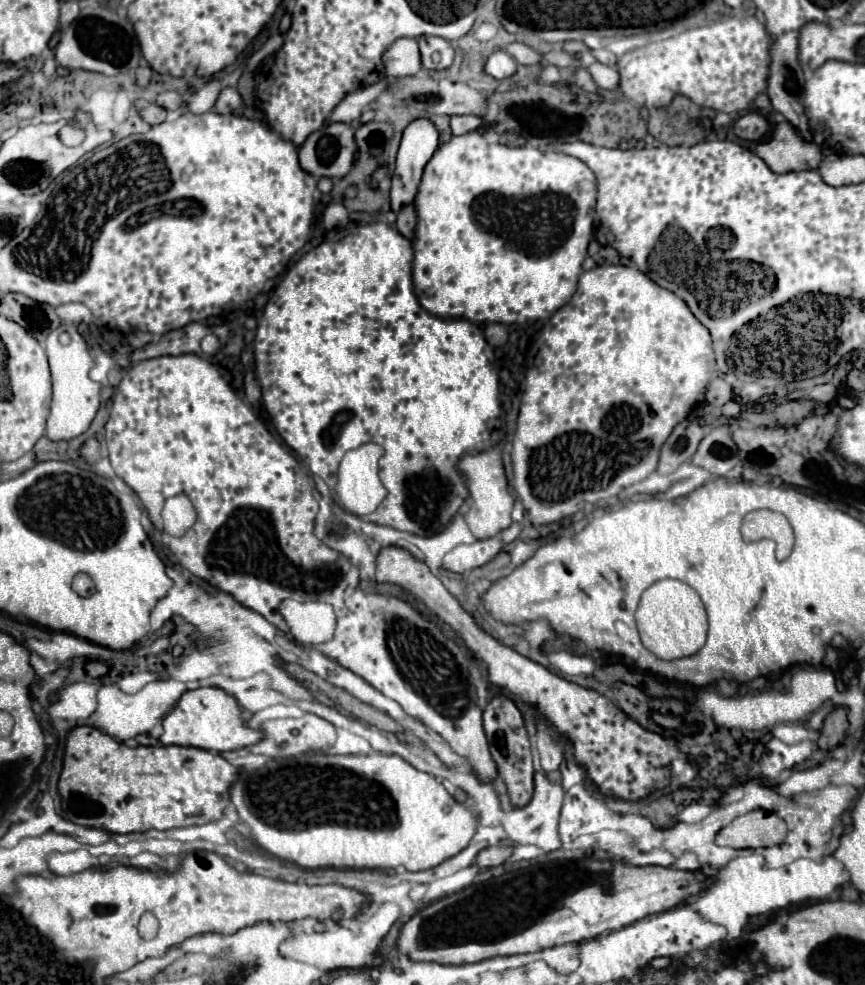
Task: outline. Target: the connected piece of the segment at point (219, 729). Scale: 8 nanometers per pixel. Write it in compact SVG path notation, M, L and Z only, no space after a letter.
M204 686L204 688L188 690L180 696L180 700L170 710L170 714L164 716L164 720L162 720L164 732L160 736L160 742L166 746L170 746L170 744L194 746L194 748L216 750L216 752L252 746L264 738L264 730L250 728L242 714L244 712L242 712L238 700L222 688Z

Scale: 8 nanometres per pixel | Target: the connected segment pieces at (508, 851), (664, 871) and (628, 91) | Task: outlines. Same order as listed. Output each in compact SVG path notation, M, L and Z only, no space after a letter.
M488 846L478 854L476 864L480 868L490 868L490 866L504 864L510 856L512 856L512 846Z
M610 858L542 862L474 884L426 906L404 924L398 950L414 962L472 964L568 942L586 942L680 906L690 896L710 888L712 882L710 876L694 870L632 866Z
M732 16L710 26L686 30L668 40L634 48L618 58L618 90L636 106L654 110L672 102L676 94L690 98L700 108L740 116L768 88L770 48L774 38L758 16Z

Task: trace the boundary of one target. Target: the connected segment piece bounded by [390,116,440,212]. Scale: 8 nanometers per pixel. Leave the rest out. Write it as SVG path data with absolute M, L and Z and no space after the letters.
M426 116L416 118L406 126L406 130L402 134L402 144L400 144L400 150L398 150L398 158L396 158L396 168L394 168L394 176L392 176L392 188L390 188L390 200L392 200L392 210L394 212L398 212L404 204L414 202L422 172L424 172L428 160L432 158L432 154L436 152L436 148L440 144L438 138L440 138L440 134L438 134L434 122L430 118L426 118Z

